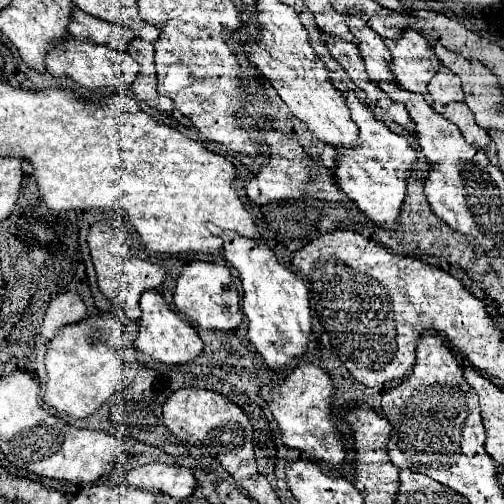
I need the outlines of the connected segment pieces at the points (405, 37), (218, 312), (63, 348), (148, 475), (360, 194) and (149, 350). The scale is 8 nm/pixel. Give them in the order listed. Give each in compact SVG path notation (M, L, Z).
M404 28L400 40L384 40L384 44L392 54L390 70L394 72L398 84L408 92L422 94L432 106L434 102L428 96L426 86L440 68L440 60L428 40L418 30Z
M194 260L184 266L174 286L174 304L178 312L188 316L192 322L196 322L202 328L230 330L234 326L240 326L242 322L240 294L234 286L234 278L226 266L220 266L214 262Z
M110 314L60 328L60 332L56 332L56 336L48 342L46 350L44 362L48 370L48 382L44 402L56 412L72 418L86 418L94 414L118 390L122 360L116 344L120 342L120 336L122 326L116 316Z
M146 464L128 472L128 484L152 494L168 494L174 500L188 500L196 490L196 478L188 468L168 464Z
M344 94L352 120L358 124L360 130L360 144L358 150L344 150L338 148L338 162L336 162L336 184L340 190L348 194L352 202L382 230L396 234L398 218L404 206L404 196L408 190L408 178L410 172L416 168L416 150L408 144L408 140L400 134L394 134L384 126L384 122L376 120L374 114L368 110L366 104L362 104L354 94Z
M146 290L140 298L140 310L142 310L142 316L140 316L140 332L138 332L138 338L134 342L134 346L138 350L142 350L144 354L152 356L154 360L160 360L164 364L186 364L190 360L194 360L200 352L202 352L202 340L198 338L194 326L186 320L182 320L180 316L176 316L166 300L162 298L162 294L158 290Z

